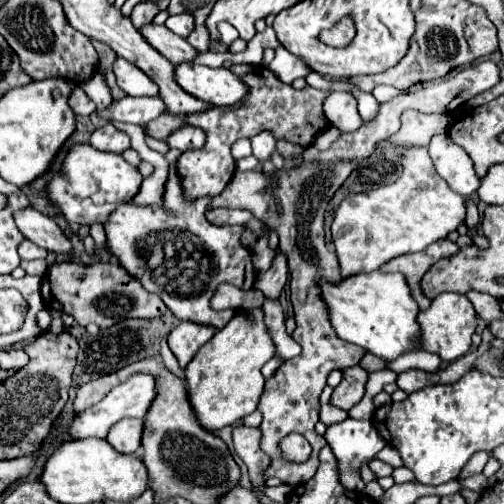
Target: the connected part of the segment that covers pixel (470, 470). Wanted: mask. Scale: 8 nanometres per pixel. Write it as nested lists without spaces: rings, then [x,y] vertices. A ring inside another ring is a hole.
[[[476,451],[476,453],[470,457],[470,461],[466,463],[466,467],[462,469],[460,477],[470,477],[470,475],[480,473],[480,471],[484,469],[486,461],[488,461],[488,453],[486,453],[486,451]]]

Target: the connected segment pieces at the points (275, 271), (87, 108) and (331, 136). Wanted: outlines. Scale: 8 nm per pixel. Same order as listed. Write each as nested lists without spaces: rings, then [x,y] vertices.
[[[276,249],[274,253],[276,253],[276,257],[274,257],[270,269],[264,275],[258,275],[254,287],[260,289],[266,297],[278,299],[280,291],[284,289],[284,285],[288,281],[288,263],[286,263],[286,255],[280,249]]]
[[[76,89],[72,95],[70,95],[70,107],[76,115],[90,115],[96,111],[96,105],[88,99],[88,95],[82,91],[82,89]]]
[[[329,126],[324,129],[322,133],[316,135],[316,141],[314,141],[314,145],[320,149],[320,151],[326,151],[334,141],[339,137],[340,132],[335,127]]]

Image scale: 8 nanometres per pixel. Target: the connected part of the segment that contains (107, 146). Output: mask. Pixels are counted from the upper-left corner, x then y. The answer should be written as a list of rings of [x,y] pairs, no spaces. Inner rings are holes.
[[[106,123],[104,127],[96,129],[90,137],[90,145],[98,151],[110,151],[110,153],[124,153],[130,149],[130,139],[122,131],[118,131],[112,123]]]

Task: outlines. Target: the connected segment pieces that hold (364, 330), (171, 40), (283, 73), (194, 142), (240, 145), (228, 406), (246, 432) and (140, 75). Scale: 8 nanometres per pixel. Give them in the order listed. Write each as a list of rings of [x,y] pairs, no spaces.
[[[360,273],[348,279],[342,279],[338,285],[324,285],[324,301],[330,309],[330,321],[340,339],[346,339],[354,345],[360,345],[372,351],[376,357],[392,363],[404,353],[410,353],[422,347],[422,331],[418,325],[418,303],[412,297],[412,291],[406,283],[406,277],[400,273]]]
[[[148,23],[140,27],[140,33],[156,51],[160,51],[160,55],[164,55],[174,65],[188,63],[196,57],[196,51],[192,51],[192,45],[180,35],[172,33],[166,25]]]
[[[284,47],[276,49],[276,57],[268,67],[278,79],[284,79],[284,83],[292,83],[294,79],[306,77],[310,73],[308,65],[300,57],[296,57],[290,51],[286,51]]]
[[[184,125],[184,127],[176,129],[166,139],[166,145],[174,147],[178,151],[188,151],[188,149],[200,149],[204,145],[204,139],[206,139],[206,135],[202,129],[192,127],[192,125]]]
[[[240,139],[232,145],[232,157],[234,159],[242,159],[242,157],[250,157],[252,155],[252,147],[248,139]]]
[[[262,309],[238,311],[226,327],[218,329],[186,367],[188,395],[200,425],[216,431],[226,425],[236,425],[244,415],[252,413],[264,393],[264,375],[260,369],[274,355],[276,345],[264,323]]]
[[[246,425],[234,427],[234,447],[236,453],[242,457],[242,461],[248,465],[250,479],[260,495],[264,491],[264,481],[266,481],[262,477],[262,471],[270,463],[268,455],[260,451],[260,429],[250,429]]]
[[[116,57],[114,61],[114,75],[118,79],[118,85],[132,97],[144,97],[144,95],[156,95],[158,87],[152,83],[144,71],[140,71],[134,63],[128,63],[126,59]]]

